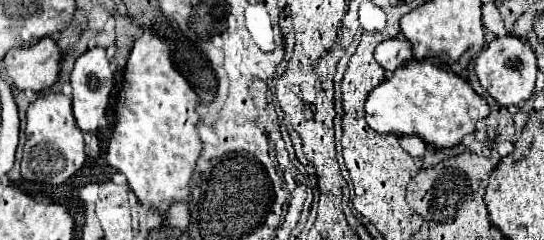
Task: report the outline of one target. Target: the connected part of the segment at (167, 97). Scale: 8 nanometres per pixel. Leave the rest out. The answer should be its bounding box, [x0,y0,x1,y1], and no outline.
[106,31,202,215]

